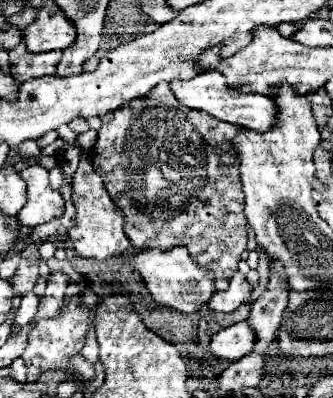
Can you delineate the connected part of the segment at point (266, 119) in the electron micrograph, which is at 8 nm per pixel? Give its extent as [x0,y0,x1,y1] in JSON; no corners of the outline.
[170,72,278,132]

